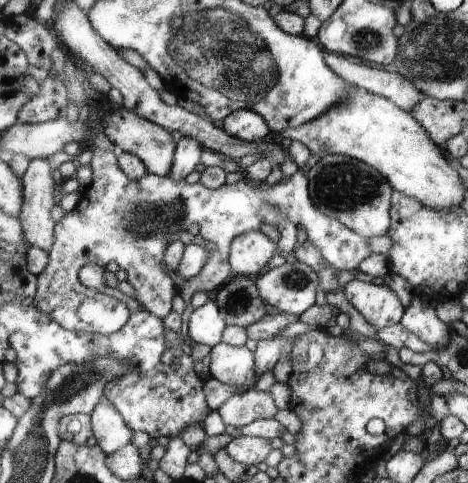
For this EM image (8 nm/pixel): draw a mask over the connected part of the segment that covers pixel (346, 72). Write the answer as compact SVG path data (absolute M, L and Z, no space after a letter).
M323 49L326 65L344 78L348 84L365 89L378 96L384 96L399 105L404 111L411 112L413 107L425 97L413 81L403 78L398 72L388 72L362 63L354 63L346 57Z

